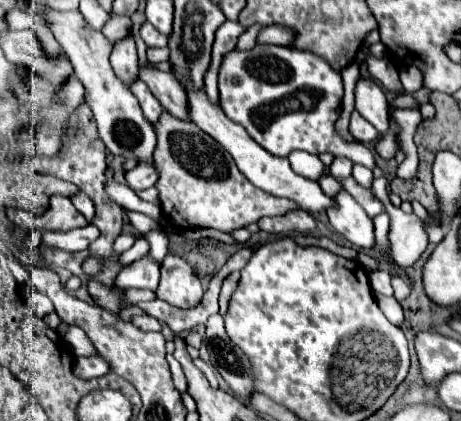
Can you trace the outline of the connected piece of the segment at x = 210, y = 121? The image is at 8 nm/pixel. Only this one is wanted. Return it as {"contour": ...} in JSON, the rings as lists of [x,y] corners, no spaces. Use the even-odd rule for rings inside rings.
{"contour":[[[197,90],[197,92],[187,92],[189,96],[189,110],[191,110],[191,118],[193,122],[203,130],[207,132],[209,136],[213,136],[235,160],[237,168],[241,170],[241,174],[251,180],[257,188],[273,194],[273,196],[281,196],[281,198],[287,198],[287,200],[293,200],[299,208],[303,208],[305,212],[309,214],[315,214],[315,212],[325,212],[329,208],[335,206],[335,198],[327,196],[319,182],[315,180],[309,180],[309,178],[303,178],[299,174],[293,172],[291,164],[287,158],[281,158],[281,156],[271,156],[269,152],[263,152],[263,148],[259,148],[259,144],[255,144],[255,140],[251,140],[251,136],[245,132],[243,126],[231,122],[225,112],[221,110],[221,106],[215,106],[209,102],[205,90]]]}

